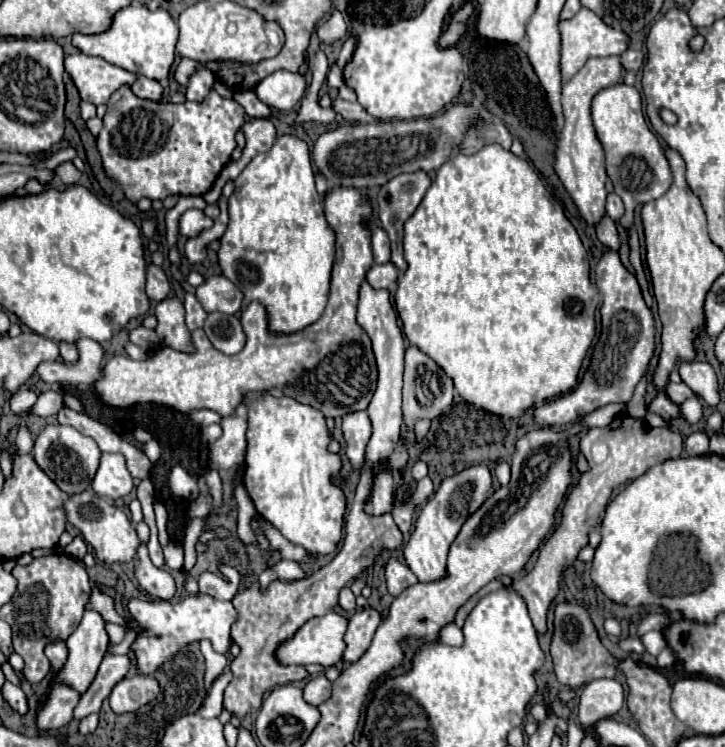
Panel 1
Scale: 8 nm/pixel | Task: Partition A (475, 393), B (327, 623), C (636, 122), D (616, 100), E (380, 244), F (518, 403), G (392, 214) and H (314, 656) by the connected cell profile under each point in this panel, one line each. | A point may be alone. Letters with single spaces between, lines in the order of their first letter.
A F
B H
C D
E
G

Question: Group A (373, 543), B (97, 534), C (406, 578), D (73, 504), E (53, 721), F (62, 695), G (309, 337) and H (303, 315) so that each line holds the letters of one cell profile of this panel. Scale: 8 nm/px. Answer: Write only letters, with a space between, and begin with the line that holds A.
A
B D
C
E F
G
H

